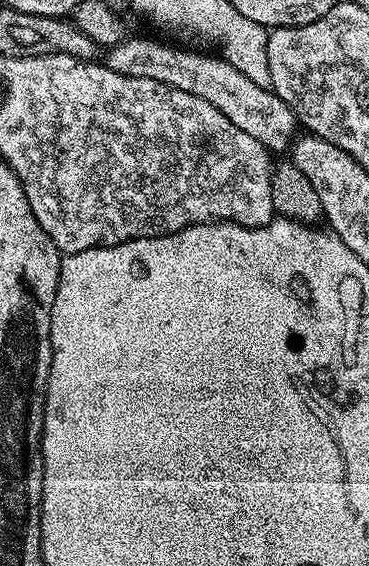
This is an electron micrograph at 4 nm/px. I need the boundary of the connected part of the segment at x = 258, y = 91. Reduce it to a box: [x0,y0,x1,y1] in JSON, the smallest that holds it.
[104,37,296,151]

